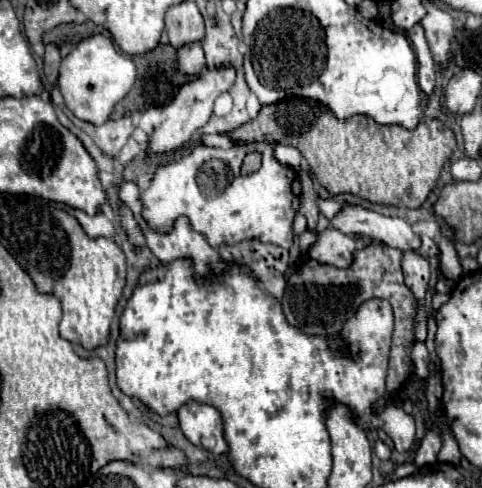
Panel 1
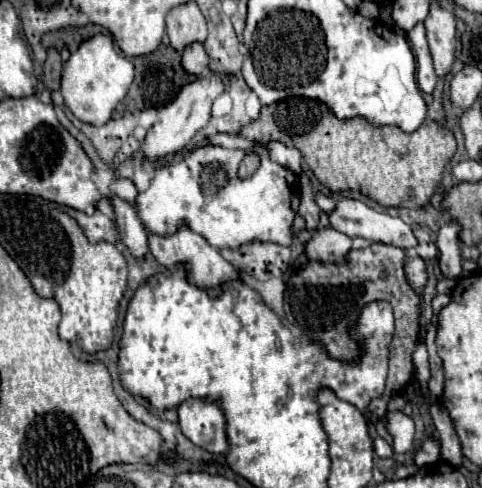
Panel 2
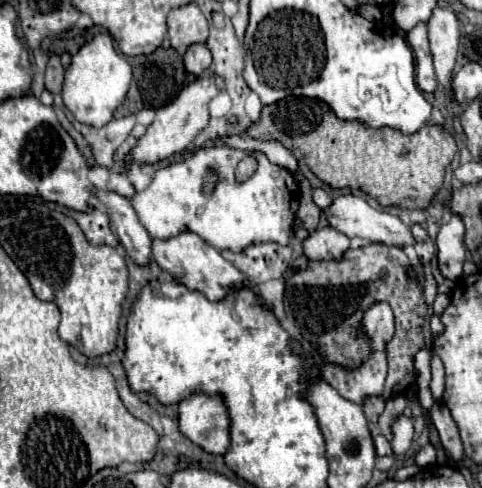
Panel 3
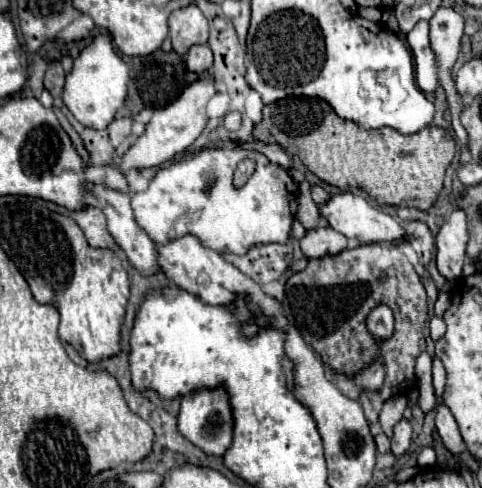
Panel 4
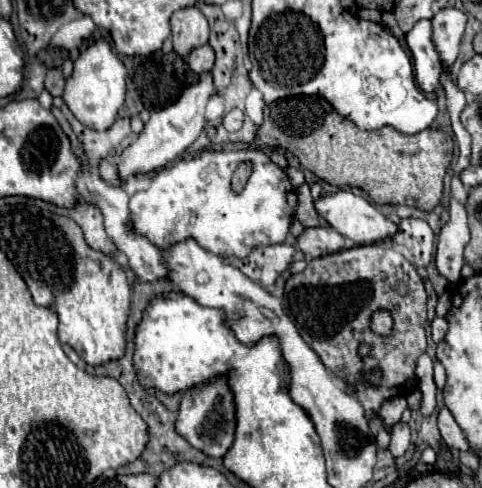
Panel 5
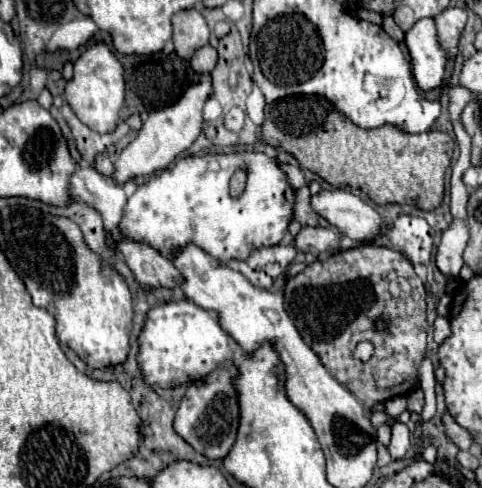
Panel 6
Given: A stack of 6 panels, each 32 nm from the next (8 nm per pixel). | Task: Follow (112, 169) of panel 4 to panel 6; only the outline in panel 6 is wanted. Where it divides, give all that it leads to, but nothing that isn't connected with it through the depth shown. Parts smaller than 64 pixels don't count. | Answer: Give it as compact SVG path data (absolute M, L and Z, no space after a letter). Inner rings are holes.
M102 152L102 154L96 154L96 158L94 158L94 166L96 166L96 170L100 172L100 174L104 174L104 176L112 176L112 168L114 168L114 164L112 164L112 160L110 160L110 156L106 154L106 152Z

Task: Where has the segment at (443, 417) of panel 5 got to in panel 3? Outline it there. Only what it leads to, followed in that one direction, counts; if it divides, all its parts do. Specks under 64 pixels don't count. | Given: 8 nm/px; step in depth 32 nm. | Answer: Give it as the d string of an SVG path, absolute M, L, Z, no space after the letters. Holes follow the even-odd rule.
M436 402L432 406L430 414L432 414L432 422L434 422L434 426L440 434L440 440L442 440L442 446L444 446L446 454L452 456L460 464L464 448L462 448L462 440L460 440L458 428L456 428L456 422L454 422L450 410L442 402Z

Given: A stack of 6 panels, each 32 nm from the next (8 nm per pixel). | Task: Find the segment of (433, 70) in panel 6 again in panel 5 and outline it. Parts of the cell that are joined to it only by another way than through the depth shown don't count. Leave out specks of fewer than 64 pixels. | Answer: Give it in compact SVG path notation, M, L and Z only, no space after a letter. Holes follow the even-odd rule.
M430 20L416 22L414 28L406 34L406 44L412 52L416 84L424 92L432 92L440 84L442 74L442 60L432 40L432 22Z

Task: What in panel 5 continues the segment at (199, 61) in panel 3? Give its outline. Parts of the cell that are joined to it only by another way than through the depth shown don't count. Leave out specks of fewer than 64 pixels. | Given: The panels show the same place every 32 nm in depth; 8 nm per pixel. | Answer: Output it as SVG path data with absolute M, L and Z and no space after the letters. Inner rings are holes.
M204 44L204 46L200 46L200 48L194 48L192 52L190 52L190 56L186 58L186 62L188 62L188 66L194 70L194 72L210 72L212 68L214 68L214 60L216 60L216 56L214 56L214 50L208 46L208 44Z

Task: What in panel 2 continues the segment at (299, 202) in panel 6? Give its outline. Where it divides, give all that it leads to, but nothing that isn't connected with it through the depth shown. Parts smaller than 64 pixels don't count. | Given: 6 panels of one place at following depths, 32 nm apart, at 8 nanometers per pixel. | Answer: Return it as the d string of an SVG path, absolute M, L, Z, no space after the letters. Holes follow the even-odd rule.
M302 172L300 176L300 208L298 214L304 216L306 220L306 228L312 230L314 224L318 224L318 216L320 216L320 208L314 204L314 194L312 194L312 186L308 176Z

